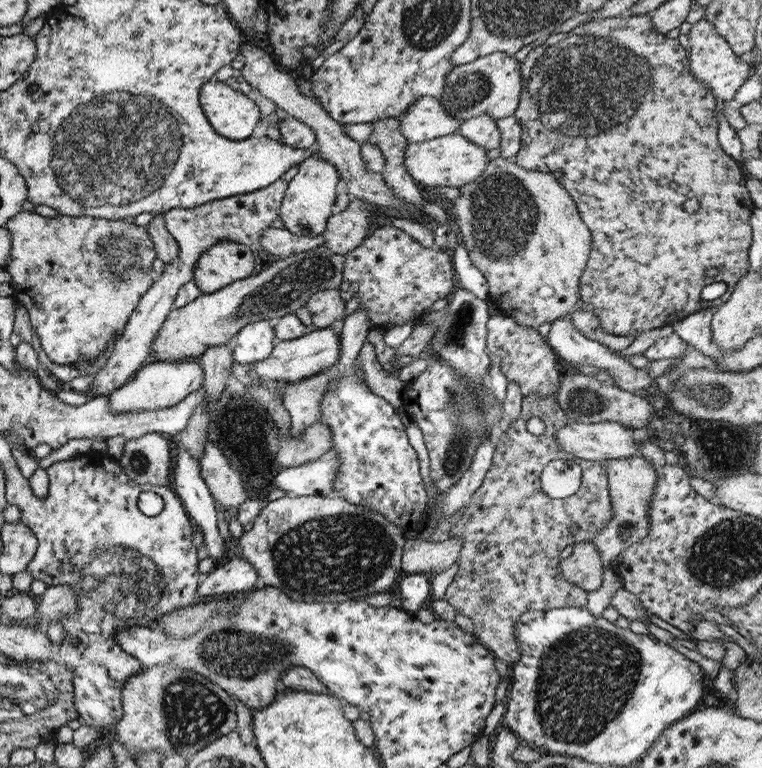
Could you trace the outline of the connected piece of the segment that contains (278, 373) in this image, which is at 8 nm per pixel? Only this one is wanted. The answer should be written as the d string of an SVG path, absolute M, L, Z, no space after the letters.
M333 327L312 328L307 333L293 340L276 340L267 358L255 362L255 376L261 381L297 382L319 373L321 368L336 363L340 353L338 330Z

